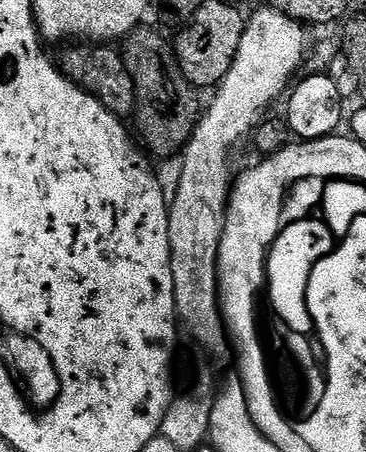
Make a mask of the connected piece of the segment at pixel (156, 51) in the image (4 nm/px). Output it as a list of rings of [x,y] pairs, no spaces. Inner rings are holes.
[[[147,27],[138,28],[123,38],[123,45],[122,56],[126,63],[126,71],[130,71],[130,79],[134,79],[134,122],[136,121],[137,129],[135,132],[138,137],[140,132],[139,140],[142,145],[144,140],[143,148],[153,158],[167,159],[177,156],[188,144],[197,121],[201,118],[201,94],[196,86],[186,79],[186,75],[182,75],[182,67],[170,41],[159,37],[154,30]]]

